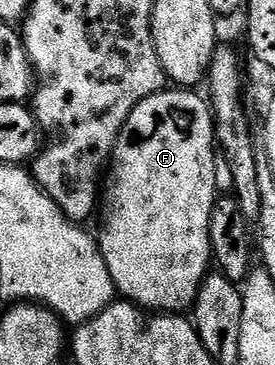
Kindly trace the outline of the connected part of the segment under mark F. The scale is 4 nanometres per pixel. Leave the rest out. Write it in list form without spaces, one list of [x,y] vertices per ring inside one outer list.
[[[165,89],[158,92],[157,95],[146,97],[132,110],[122,133],[116,138],[110,166],[107,168],[106,178],[102,183],[102,194],[98,199],[98,220],[100,219],[98,242],[102,257],[106,261],[106,269],[110,269],[110,277],[114,281],[117,292],[125,300],[135,303],[137,307],[144,308],[148,313],[187,312],[187,307],[189,310],[195,304],[198,289],[204,283],[204,277],[209,274],[210,264],[213,262],[212,246],[210,245],[210,213],[218,198],[218,192],[216,192],[218,151],[214,146],[216,137],[209,100],[203,94],[200,96],[195,95],[196,93],[192,89]]]

